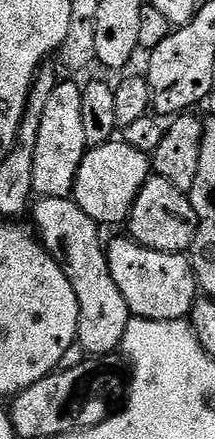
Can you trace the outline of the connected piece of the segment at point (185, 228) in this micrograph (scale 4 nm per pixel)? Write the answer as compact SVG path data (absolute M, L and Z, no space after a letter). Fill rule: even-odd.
M154 174L143 185L139 197L135 197L135 205L127 220L128 227L128 238L134 239L139 245L168 255L179 255L188 252L193 246L197 214L186 192L175 189L171 181Z

